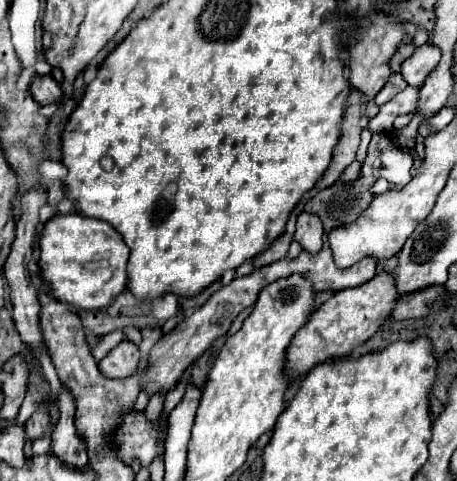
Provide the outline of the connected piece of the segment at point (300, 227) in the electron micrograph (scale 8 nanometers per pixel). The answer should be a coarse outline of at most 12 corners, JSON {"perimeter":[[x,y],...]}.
{"perimeter":[[303,211],[297,217],[295,241],[307,253],[323,247],[319,217]]}

